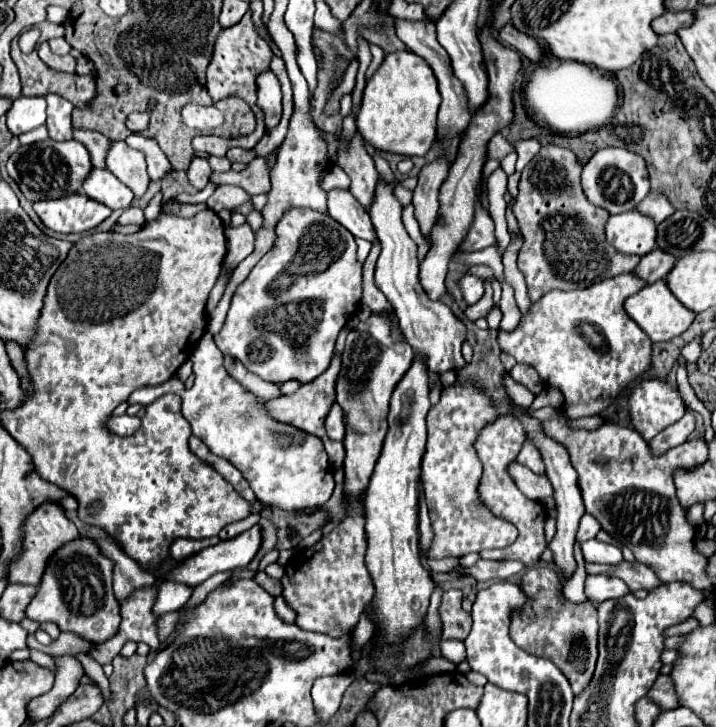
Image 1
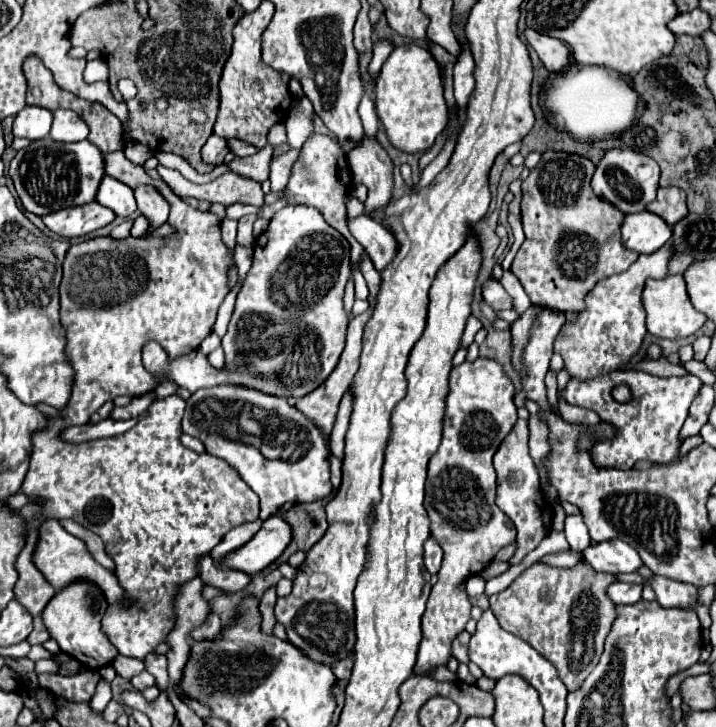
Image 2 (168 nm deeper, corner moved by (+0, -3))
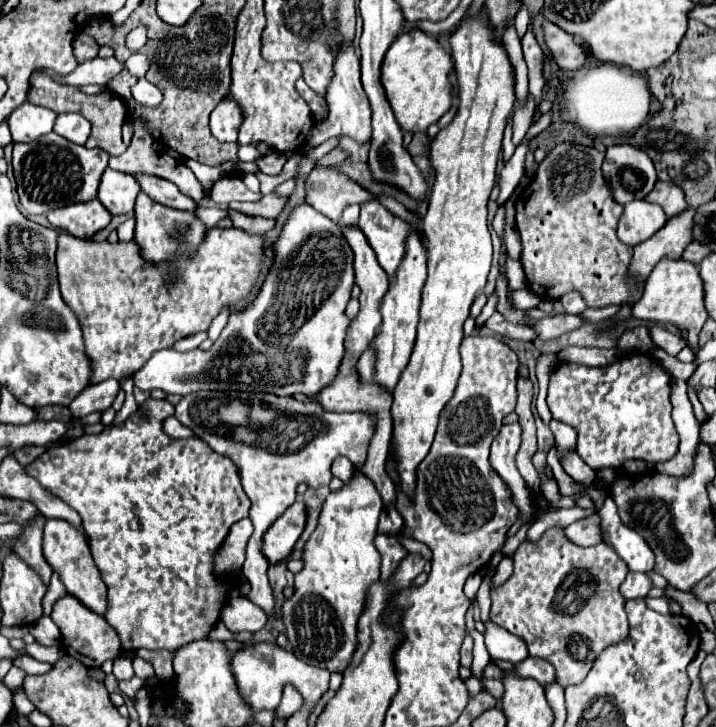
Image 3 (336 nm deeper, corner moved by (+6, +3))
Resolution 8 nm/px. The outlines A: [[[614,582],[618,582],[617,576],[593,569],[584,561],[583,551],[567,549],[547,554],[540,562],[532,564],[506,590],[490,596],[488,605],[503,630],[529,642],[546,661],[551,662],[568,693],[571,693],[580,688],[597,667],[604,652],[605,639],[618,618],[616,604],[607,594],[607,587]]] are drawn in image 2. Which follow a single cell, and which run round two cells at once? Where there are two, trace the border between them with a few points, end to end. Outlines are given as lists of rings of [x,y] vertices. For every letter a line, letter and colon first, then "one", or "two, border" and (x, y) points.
A: two, border (541, 561), (565, 567), (570, 567), (581, 560), (583, 561)

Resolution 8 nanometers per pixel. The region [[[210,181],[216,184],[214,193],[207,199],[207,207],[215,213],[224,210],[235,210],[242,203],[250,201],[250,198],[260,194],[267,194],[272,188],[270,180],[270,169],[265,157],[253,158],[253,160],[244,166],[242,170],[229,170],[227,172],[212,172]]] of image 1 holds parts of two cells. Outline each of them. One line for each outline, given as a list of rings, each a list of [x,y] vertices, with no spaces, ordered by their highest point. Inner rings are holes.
[[[257,156],[249,164],[246,164],[242,170],[212,172],[210,181],[213,181],[216,186],[237,186],[246,191],[250,198],[260,194],[267,194],[272,188],[267,159]]]
[[[220,185],[216,186],[214,193],[207,199],[207,207],[215,213],[224,210],[235,210],[242,203],[250,201],[250,195],[237,186]]]

